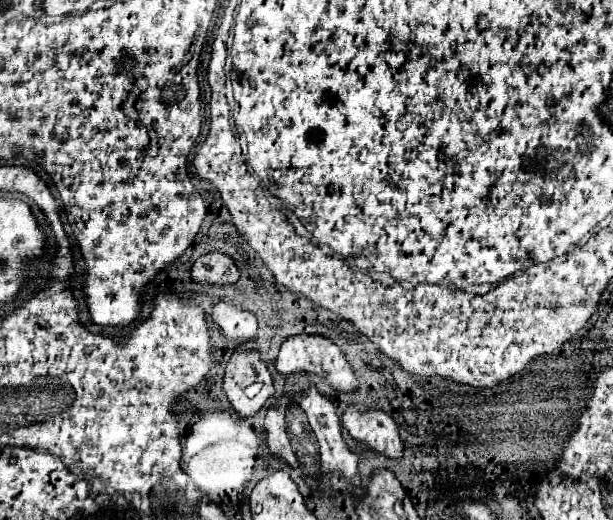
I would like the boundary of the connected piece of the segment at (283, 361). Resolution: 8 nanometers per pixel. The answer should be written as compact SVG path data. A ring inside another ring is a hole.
M297 335L297 337L287 339L287 341L281 345L281 351L279 351L279 355L277 355L275 369L277 369L277 373L281 373L281 375L293 375L293 373L297 373L297 371L319 375L319 377L327 379L331 387L335 387L337 391L343 391L343 393L355 393L355 391L359 389L359 381L355 379L353 367L347 363L343 351L341 351L337 345L333 345L329 339L325 339L325 337Z

